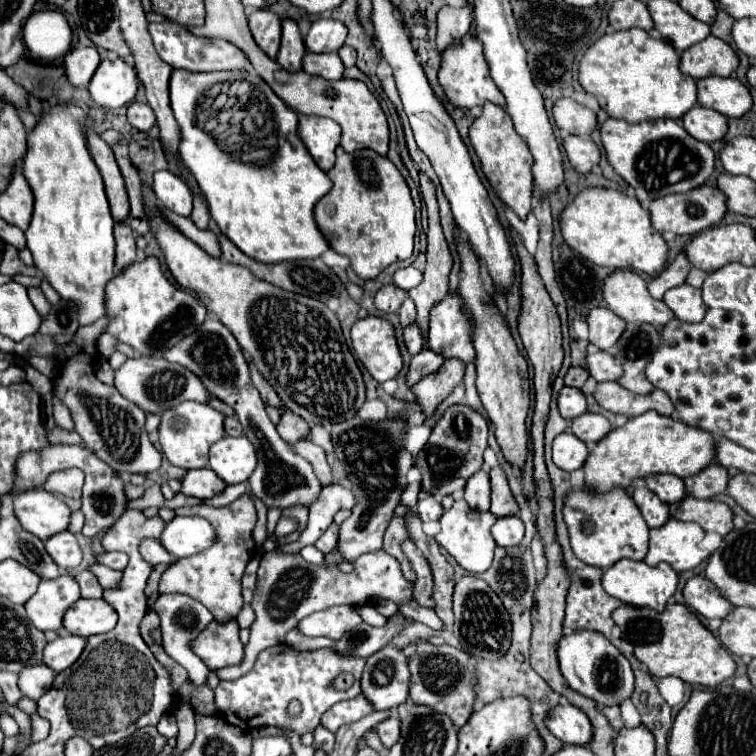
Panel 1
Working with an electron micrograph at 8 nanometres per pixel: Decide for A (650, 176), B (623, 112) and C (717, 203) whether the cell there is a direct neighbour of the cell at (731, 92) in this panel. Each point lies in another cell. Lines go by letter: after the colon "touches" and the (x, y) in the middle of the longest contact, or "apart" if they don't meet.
A: apart
B: touches (695, 91)
C: apart

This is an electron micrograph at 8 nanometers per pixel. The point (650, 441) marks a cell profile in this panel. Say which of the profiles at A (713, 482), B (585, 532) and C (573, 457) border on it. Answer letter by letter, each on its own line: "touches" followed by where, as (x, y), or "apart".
A: touches (703, 468)
B: touches (603, 493)
C: touches (585, 460)

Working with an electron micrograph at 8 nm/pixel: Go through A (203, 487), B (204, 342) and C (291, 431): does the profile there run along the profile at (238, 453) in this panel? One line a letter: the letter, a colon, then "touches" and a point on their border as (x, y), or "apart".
A: touches (217, 474)
B: touches (255, 455)
C: apart

